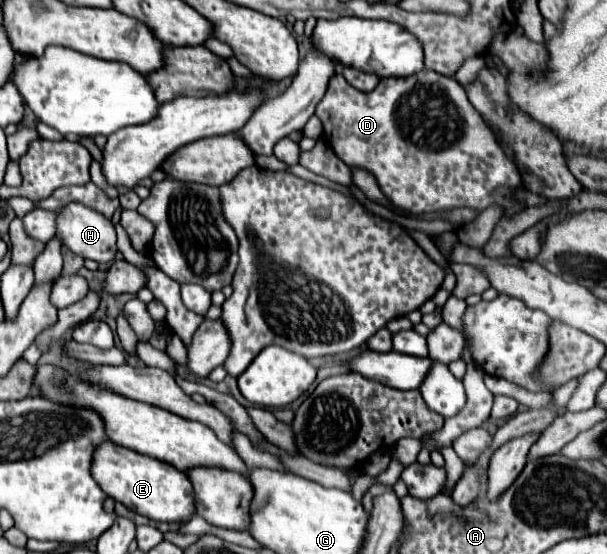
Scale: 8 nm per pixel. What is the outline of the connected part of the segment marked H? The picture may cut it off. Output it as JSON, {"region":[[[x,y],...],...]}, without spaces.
{"region":[[[69,202],[67,206],[63,206],[61,210],[57,210],[57,238],[61,240],[63,246],[67,246],[73,254],[83,256],[83,258],[91,258],[95,262],[111,262],[117,254],[117,246],[115,246],[115,228],[109,220],[103,218],[103,214],[97,214],[97,210],[87,208],[85,204],[79,202]]]}

